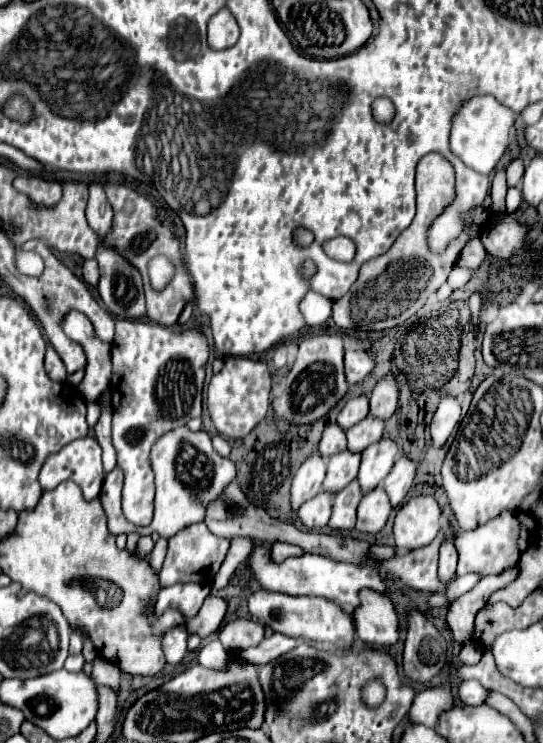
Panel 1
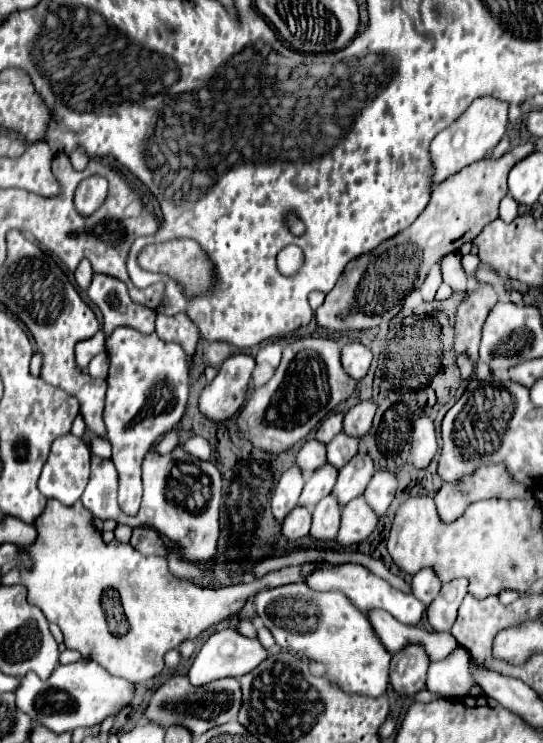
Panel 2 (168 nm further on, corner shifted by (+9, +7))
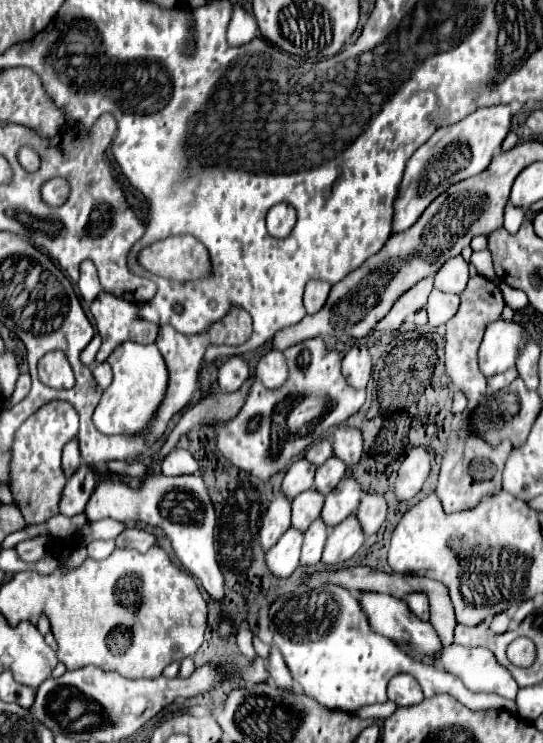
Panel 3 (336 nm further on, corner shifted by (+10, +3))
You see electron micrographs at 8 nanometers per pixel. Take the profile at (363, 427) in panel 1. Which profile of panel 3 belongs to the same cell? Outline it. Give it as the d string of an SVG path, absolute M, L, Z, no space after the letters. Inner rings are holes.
M332 455L330 459L328 459L328 463L324 463L324 467L318 467L316 469L316 479L314 479L314 487L320 491L320 493L330 493L336 485L338 485L338 481L344 477L344 473L346 473L346 465L344 465L344 461L340 461L340 459L336 459L336 455Z

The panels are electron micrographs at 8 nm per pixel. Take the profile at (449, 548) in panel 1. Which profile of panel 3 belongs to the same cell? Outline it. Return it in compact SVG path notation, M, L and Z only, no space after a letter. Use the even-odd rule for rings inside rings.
M412 593L406 595L406 603L412 613L416 613L420 619L428 621L428 597L424 593Z

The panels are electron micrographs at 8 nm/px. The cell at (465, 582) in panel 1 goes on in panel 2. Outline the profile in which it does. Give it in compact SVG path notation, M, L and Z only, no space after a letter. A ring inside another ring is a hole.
M315 561L315 563L319 569L305 579L305 583L309 587L313 587L315 591L341 591L365 615L369 615L369 611L373 611L373 609L383 609L405 625L417 625L421 621L421 617L425 613L423 603L417 603L417 599L413 599L411 593L403 593L399 589L393 589L385 579L373 575L363 565L357 565L357 563L333 565L333 563L325 563L325 561Z

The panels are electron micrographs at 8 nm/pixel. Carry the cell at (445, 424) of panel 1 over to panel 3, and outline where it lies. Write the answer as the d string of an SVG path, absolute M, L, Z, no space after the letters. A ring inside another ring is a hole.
M418 445L412 451L406 451L396 477L396 497L400 501L412 499L422 489L422 483L426 481L430 469L432 457L426 445Z

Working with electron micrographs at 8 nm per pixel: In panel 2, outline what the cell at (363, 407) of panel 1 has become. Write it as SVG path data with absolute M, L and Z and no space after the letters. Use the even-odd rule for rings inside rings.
M341 413L329 415L329 417L321 423L321 427L319 427L317 433L315 433L315 439L317 439L319 443L327 445L337 433L341 433Z

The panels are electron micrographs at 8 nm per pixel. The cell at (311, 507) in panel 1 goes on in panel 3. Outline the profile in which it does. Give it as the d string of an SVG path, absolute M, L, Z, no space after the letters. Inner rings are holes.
M290 527L274 547L268 549L266 553L266 563L268 569L276 575L276 577L288 577L292 575L292 571L298 567L300 563L300 547L302 547L302 539L304 533L296 531L294 527Z

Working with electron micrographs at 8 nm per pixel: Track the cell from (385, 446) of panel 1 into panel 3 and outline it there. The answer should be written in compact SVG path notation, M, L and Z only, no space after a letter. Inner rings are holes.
M344 477L336 491L330 491L326 495L326 503L322 509L324 523L332 529L334 525L342 523L350 513L356 511L358 503L362 499L362 487L354 477Z

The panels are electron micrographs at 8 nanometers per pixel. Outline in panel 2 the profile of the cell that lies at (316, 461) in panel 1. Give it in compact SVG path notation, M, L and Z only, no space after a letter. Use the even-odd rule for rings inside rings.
M293 465L291 469L287 469L281 475L281 479L273 491L273 499L271 499L271 511L273 511L273 517L277 523L281 523L289 515L289 511L293 511L303 485L305 485L305 479L303 479L301 471L297 471L297 465Z

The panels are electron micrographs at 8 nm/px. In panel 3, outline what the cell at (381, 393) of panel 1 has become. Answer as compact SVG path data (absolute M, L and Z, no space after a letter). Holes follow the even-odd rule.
M340 425L332 433L332 445L334 445L334 455L340 457L348 467L356 465L362 457L362 431L358 427L348 427Z

